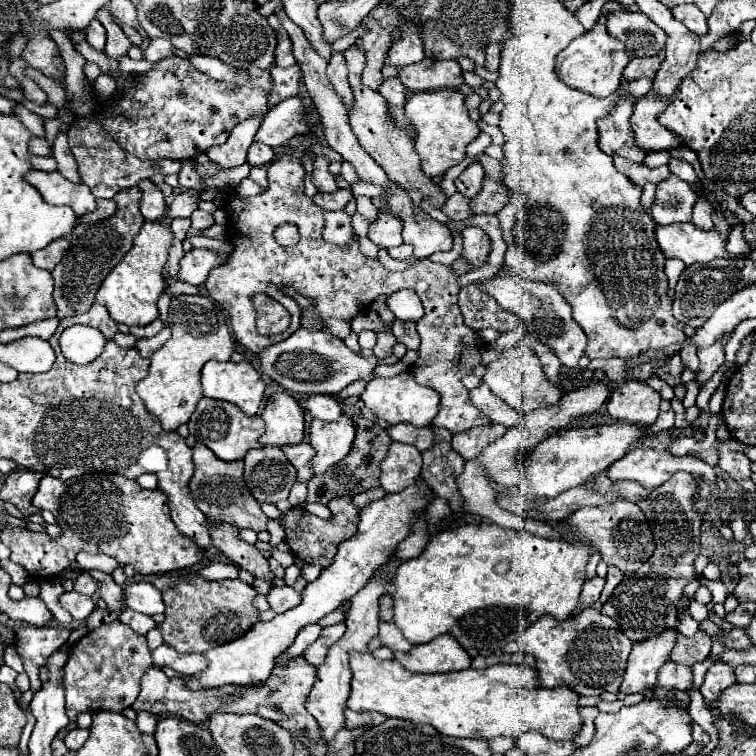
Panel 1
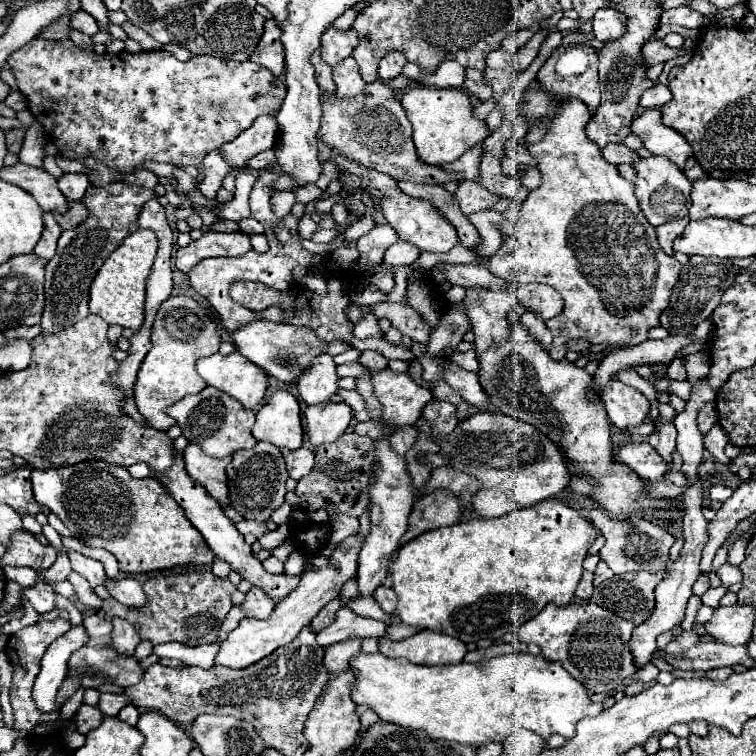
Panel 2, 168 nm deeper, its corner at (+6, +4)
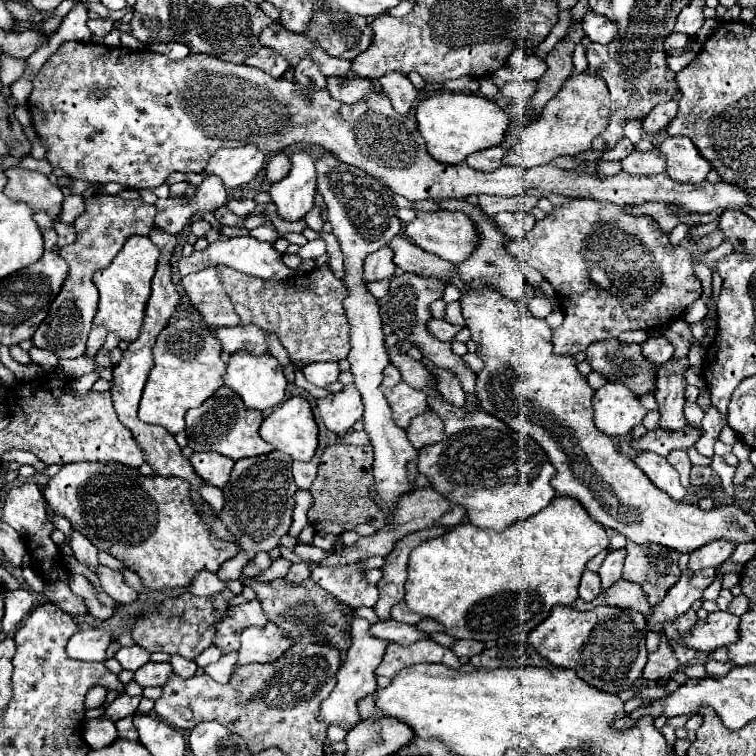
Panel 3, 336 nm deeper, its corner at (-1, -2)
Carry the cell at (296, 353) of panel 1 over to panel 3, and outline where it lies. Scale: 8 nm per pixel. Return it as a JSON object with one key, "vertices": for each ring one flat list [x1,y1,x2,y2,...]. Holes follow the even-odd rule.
{"vertices":[[239,324,239,326,231,326,231,328,217,328,215,336,221,342,223,350,229,354,239,352,239,350,247,350,249,354,255,354,255,356,269,354,269,346,267,346,269,332,255,326,255,324]]}

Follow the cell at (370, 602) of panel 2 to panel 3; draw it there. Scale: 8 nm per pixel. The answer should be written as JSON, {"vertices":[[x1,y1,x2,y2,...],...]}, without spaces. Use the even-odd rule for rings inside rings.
{"vertices":[[321,564,311,566,311,578,327,592,331,592,337,600,347,604,349,608,357,610,361,606,373,608,379,600,377,586,363,582,365,574,357,570,355,564,337,566,337,568,323,568]]}

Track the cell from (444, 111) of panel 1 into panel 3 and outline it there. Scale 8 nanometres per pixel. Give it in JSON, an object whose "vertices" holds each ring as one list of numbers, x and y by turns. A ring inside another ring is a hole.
{"vertices":[[439,92,417,106,417,128,427,142,427,152,441,164,461,164,469,154,499,146,509,126,509,116,491,100,465,92]]}

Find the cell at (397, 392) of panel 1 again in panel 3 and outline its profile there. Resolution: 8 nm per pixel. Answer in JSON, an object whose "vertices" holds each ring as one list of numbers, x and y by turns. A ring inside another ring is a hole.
{"vertices":[[401,382,395,388,381,386,381,390,383,390,389,406,393,408,393,420,399,428,407,428,411,418,423,414,429,408,427,394,411,388,407,382]]}

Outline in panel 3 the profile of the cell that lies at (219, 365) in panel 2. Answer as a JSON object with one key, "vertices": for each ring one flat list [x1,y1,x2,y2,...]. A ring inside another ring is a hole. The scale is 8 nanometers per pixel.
{"vertices":[[235,352,235,354,231,354,231,358,227,362,225,386,231,388,233,392,237,392,247,408,255,408,255,410,263,412,263,410,275,408,277,404,283,402,285,388,287,388,287,378,281,370,281,364,271,354,253,356,249,352]]}

